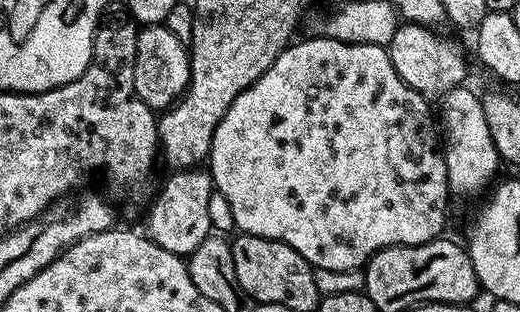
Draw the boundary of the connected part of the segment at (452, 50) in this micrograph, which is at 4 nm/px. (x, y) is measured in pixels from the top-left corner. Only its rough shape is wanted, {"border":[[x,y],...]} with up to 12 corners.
{"border":[[403,21],[388,47],[408,88],[440,100],[467,81],[465,52]]}

